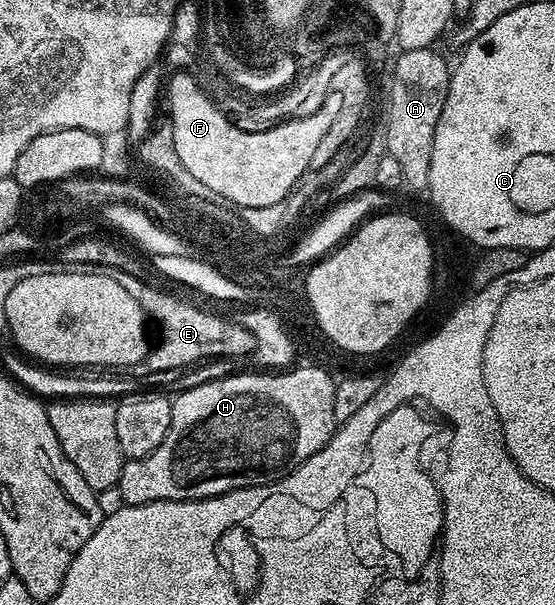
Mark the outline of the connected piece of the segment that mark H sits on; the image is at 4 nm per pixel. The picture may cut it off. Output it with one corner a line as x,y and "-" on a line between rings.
310,365
304,366
303,369
298,368
294,367
289,371
238,373
235,377
222,377
219,381
206,381
203,385
194,385
191,389
184,390
178,398
175,396
170,403
172,419
164,443
160,443
160,447
156,447
156,451
152,451
148,456
129,458
122,466
116,487
120,491
123,502
127,505
143,505
153,501
202,501
206,497
218,497
222,493
244,487
256,487
257,485
270,487
288,476
293,469
304,464
309,457
316,455
316,451
320,451
328,443
328,439
336,428
335,411
332,409
336,385
322,369
313,369

